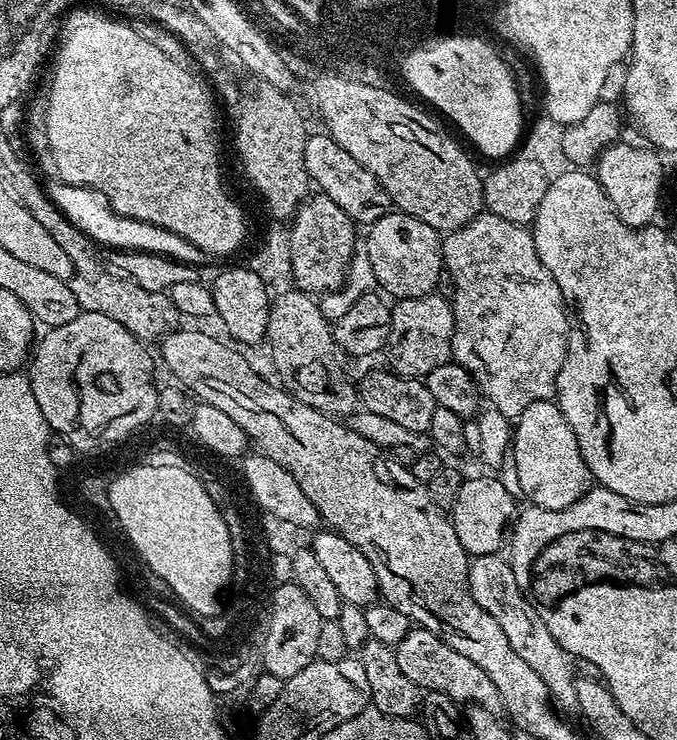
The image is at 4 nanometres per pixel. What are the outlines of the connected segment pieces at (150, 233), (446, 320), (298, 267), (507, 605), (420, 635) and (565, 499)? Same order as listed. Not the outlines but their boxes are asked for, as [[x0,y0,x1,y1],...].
[[46,180,210,267],[386,294,454,378],[290,194,358,294],[468,552,583,721],[395,626,505,718],[511,402,593,510]]

